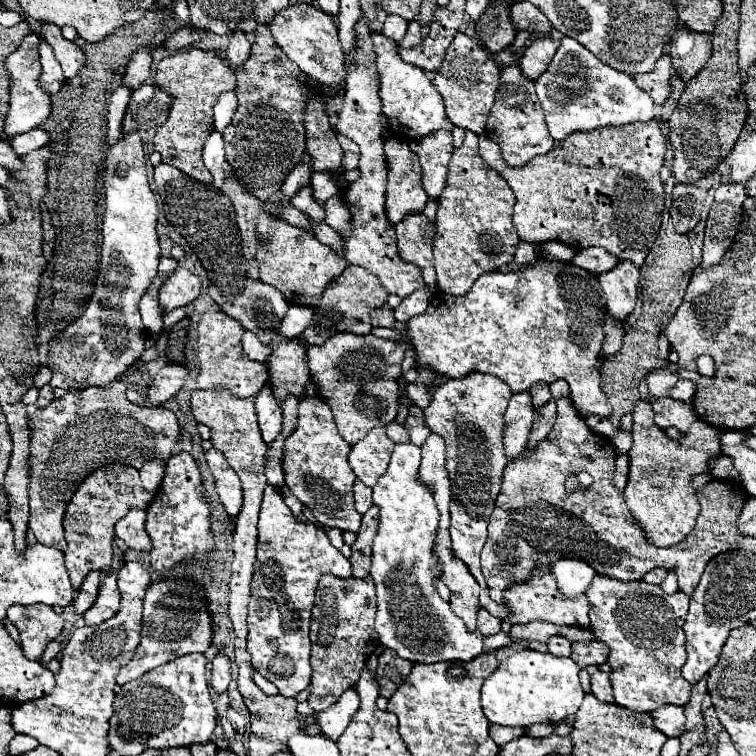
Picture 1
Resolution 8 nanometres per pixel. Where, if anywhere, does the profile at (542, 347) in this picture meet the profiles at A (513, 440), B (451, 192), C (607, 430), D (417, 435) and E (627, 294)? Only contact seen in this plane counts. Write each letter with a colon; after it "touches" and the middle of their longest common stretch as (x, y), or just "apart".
A: touches (520, 391)
B: touches (470, 288)
C: touches (595, 415)
D: touches (417, 405)
E: touches (603, 294)

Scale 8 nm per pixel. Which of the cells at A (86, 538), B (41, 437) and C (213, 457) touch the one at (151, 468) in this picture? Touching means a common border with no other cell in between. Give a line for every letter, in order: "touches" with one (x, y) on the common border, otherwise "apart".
A: touches (142, 484)
B: touches (152, 458)
C: apart

